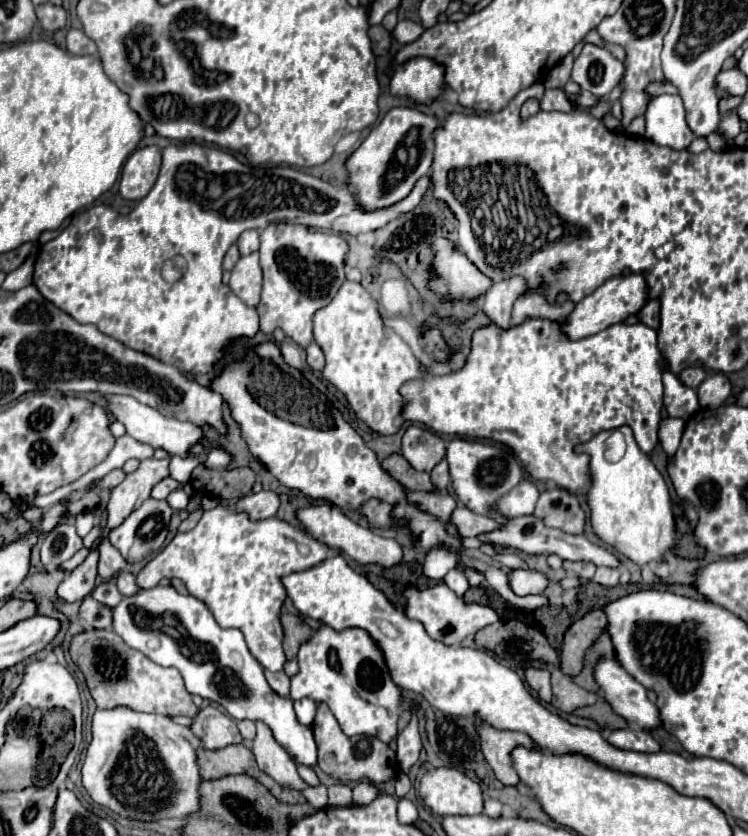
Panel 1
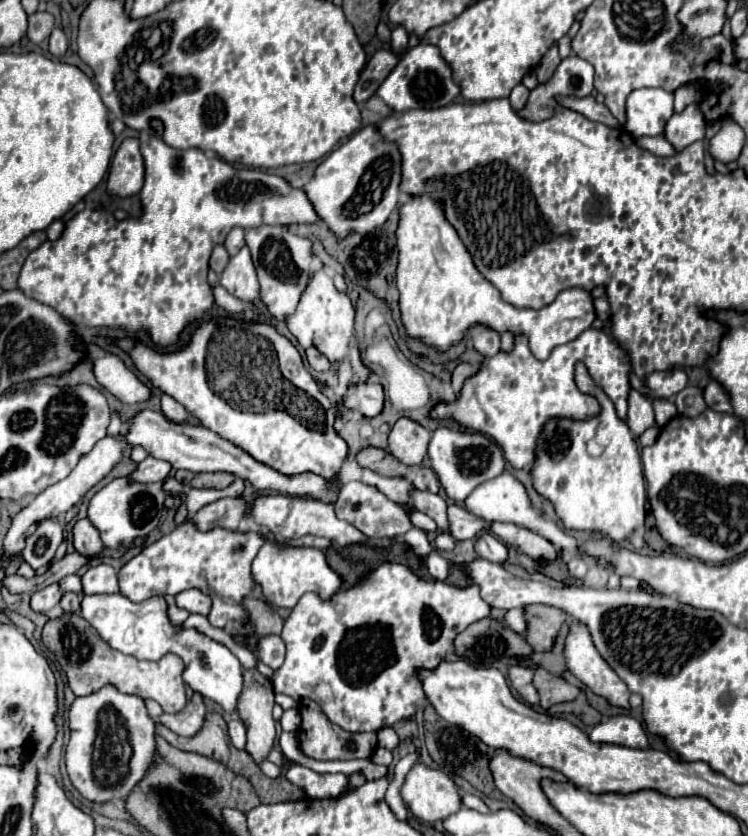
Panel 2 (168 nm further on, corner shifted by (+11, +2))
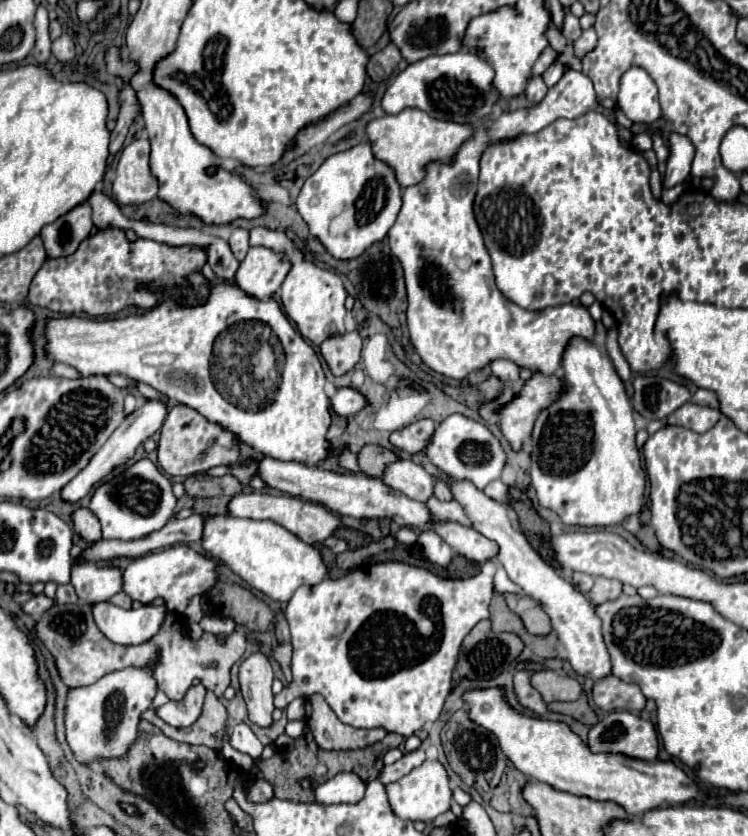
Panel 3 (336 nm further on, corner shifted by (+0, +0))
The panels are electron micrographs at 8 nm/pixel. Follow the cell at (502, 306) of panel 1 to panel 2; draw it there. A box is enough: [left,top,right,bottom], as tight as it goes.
[469,324,499,356]

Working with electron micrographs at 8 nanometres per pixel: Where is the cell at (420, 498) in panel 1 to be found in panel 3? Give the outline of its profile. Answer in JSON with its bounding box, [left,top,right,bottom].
[338,446,360,474]

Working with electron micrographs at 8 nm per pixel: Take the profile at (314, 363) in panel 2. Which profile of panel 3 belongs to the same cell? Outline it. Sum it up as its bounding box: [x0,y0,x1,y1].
[320,330,362,376]

